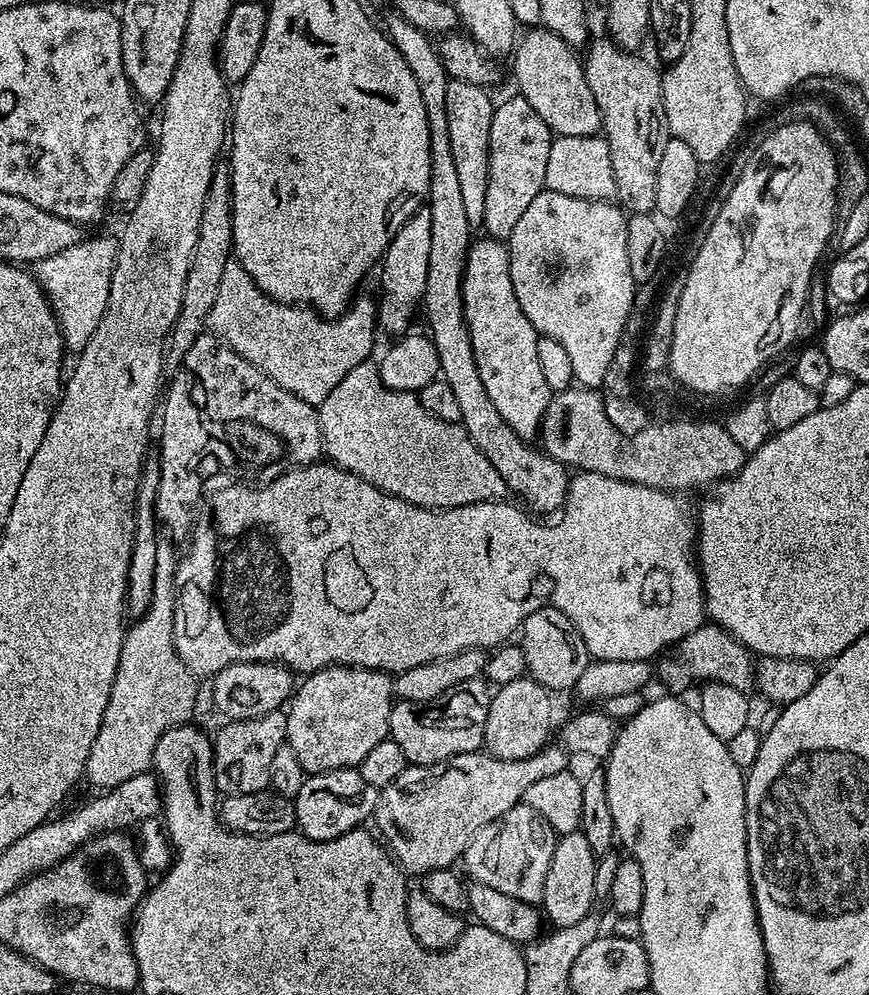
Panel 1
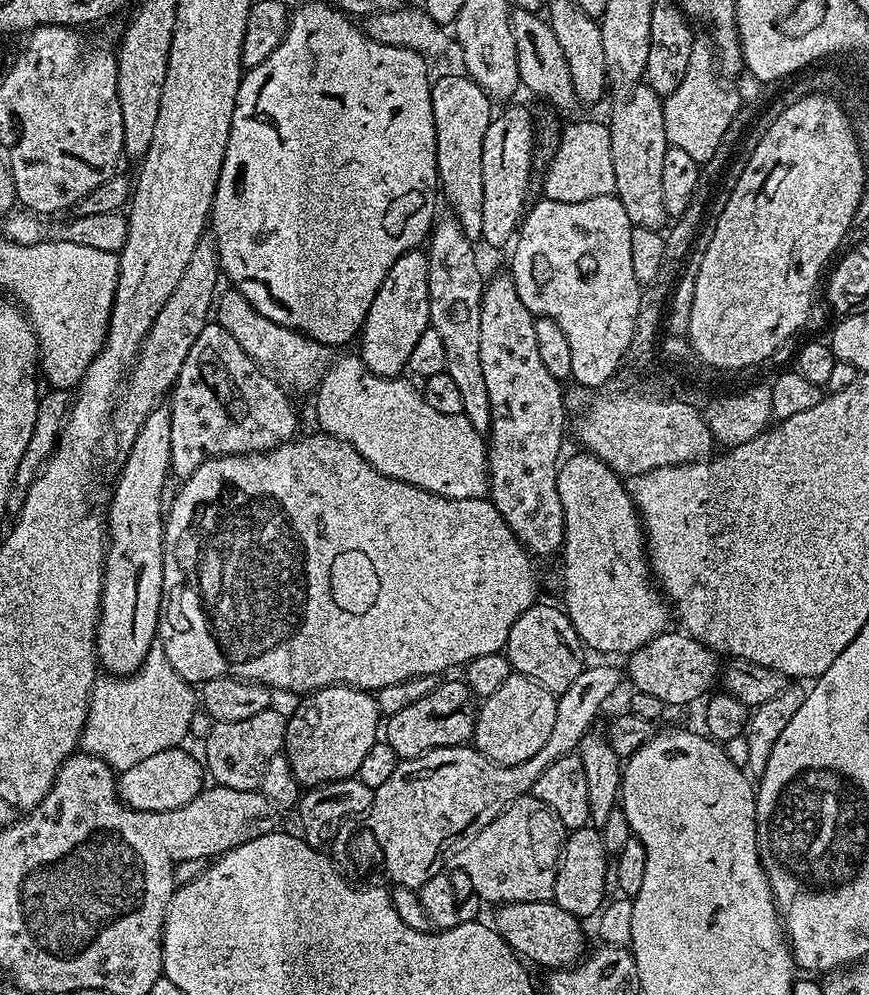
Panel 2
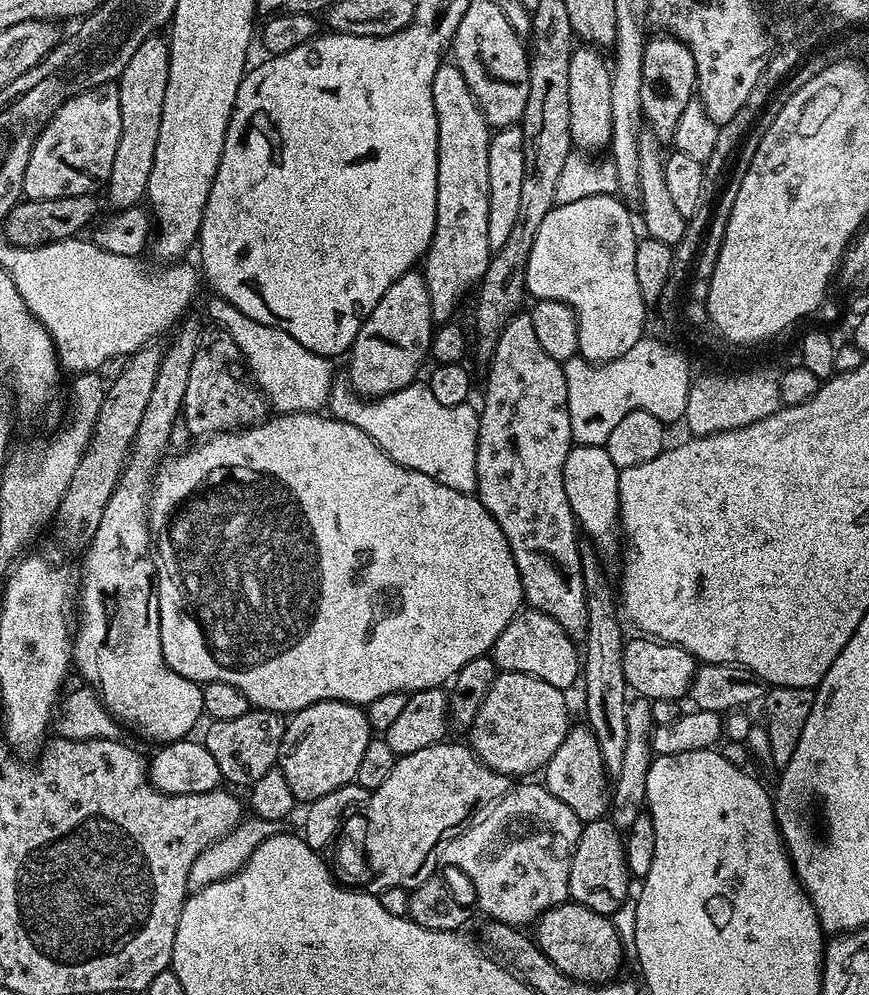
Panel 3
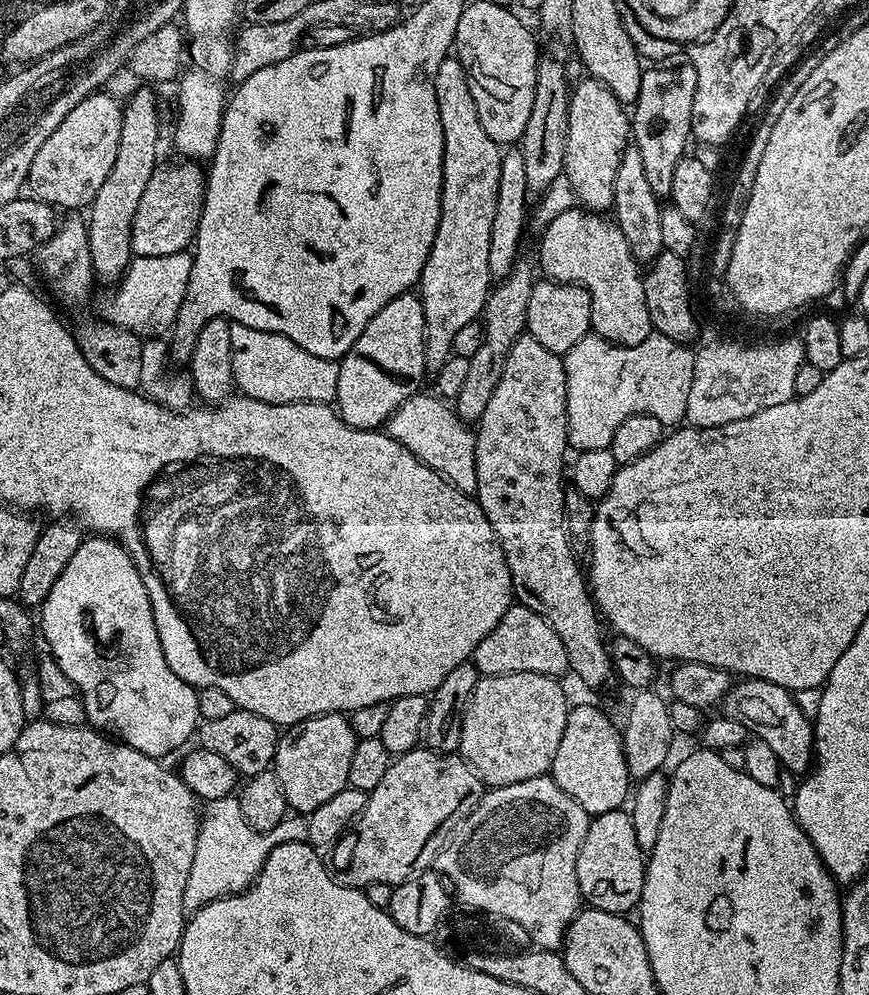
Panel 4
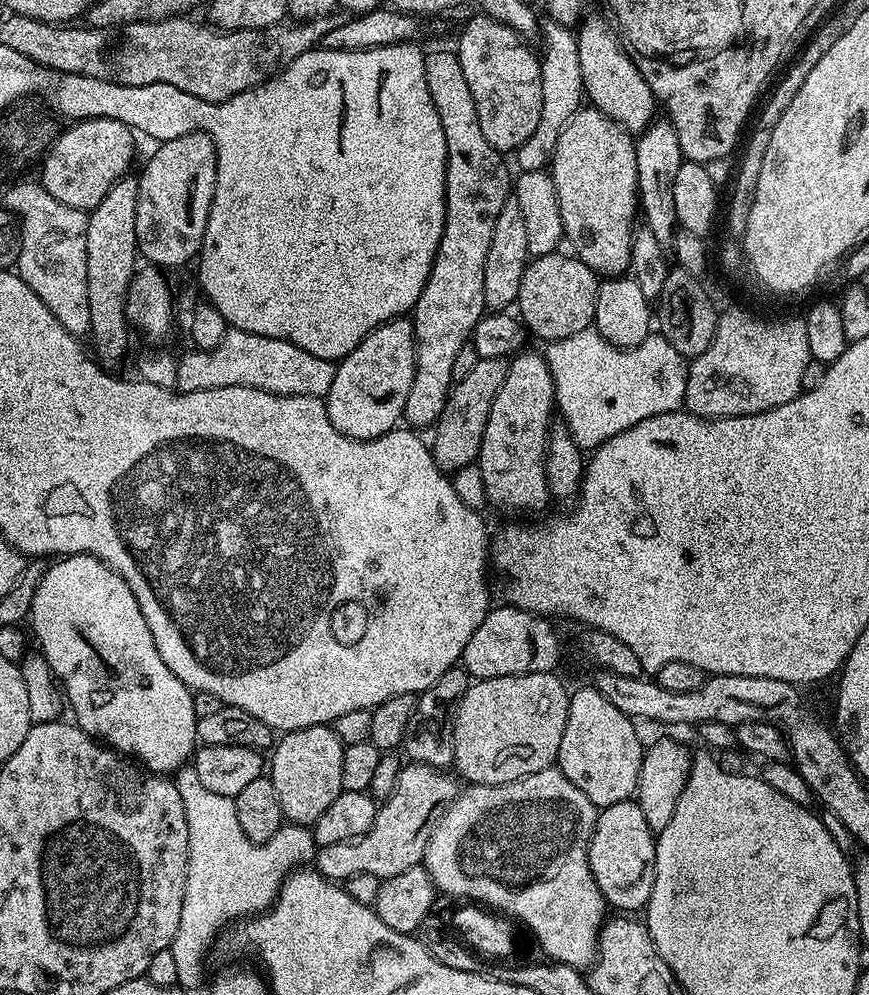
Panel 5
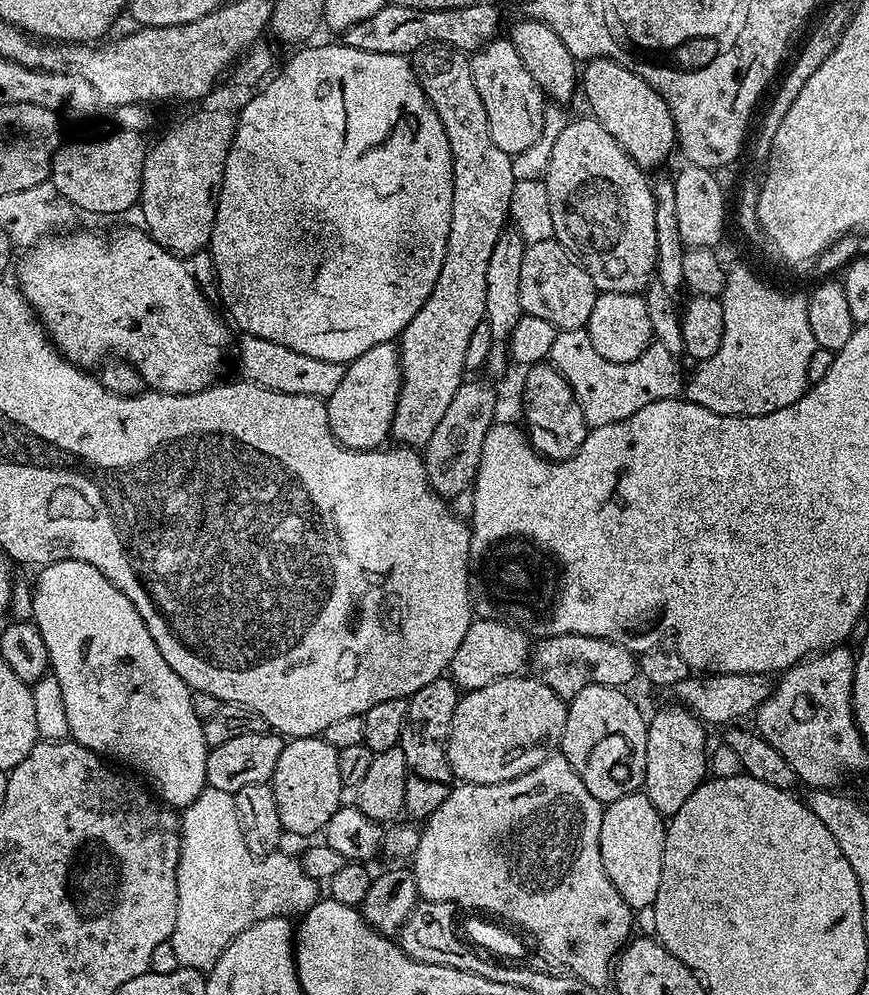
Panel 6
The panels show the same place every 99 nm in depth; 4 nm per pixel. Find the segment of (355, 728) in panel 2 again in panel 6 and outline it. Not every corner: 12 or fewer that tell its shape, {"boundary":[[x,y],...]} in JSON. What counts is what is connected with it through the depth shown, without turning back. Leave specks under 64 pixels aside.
{"boundary":[[297,736],[271,781],[284,832],[323,833],[346,795],[338,752]]}

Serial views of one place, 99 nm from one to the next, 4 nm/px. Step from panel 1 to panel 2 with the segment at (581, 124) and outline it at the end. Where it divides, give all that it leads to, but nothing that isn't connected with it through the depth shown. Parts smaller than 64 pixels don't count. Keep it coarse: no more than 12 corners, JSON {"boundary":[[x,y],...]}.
{"boundary":[[512,8],[521,85],[577,107],[562,45],[540,12]]}

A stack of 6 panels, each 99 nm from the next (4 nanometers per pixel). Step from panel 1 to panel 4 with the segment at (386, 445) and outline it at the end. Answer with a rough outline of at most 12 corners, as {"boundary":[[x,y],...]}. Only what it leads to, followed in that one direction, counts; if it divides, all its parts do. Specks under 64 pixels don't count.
{"boundary":[[419,392],[386,430],[456,489],[475,495],[476,439]]}

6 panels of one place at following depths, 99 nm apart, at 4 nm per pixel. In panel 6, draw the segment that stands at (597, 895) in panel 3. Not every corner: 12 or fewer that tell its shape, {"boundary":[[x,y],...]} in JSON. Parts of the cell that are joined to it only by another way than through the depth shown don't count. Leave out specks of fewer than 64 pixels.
{"boundary":[[643,791],[602,814],[602,866],[634,910],[662,882],[665,817]]}

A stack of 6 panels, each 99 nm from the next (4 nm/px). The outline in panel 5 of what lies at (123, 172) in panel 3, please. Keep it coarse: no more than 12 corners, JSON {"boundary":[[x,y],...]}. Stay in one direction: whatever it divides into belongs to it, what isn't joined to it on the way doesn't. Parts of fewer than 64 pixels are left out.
{"boundary":[[139,179],[88,212],[90,339],[100,367],[128,352]]}

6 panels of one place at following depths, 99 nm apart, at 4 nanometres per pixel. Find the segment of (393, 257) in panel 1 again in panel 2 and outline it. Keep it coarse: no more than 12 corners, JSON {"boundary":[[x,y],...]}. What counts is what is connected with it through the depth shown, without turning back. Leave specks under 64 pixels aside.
{"boundary":[[424,250],[402,254],[364,319],[358,355],[399,377],[430,327]]}

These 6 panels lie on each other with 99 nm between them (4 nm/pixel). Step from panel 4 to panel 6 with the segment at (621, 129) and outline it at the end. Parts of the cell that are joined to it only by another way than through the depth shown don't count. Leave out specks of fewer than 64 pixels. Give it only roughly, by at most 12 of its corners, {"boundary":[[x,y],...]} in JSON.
{"boundary":[[569,119],[548,173],[554,238],[597,293],[656,275],[645,169]]}

